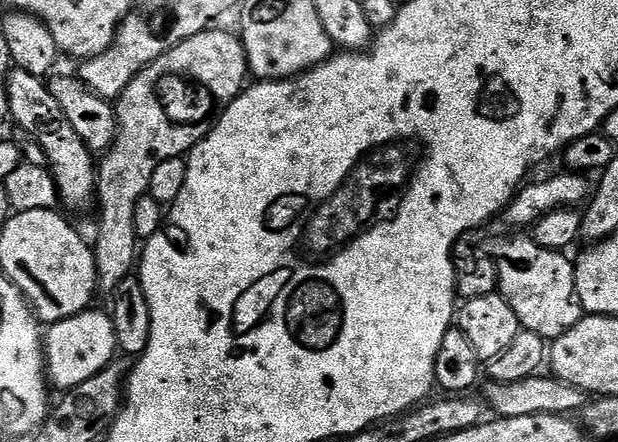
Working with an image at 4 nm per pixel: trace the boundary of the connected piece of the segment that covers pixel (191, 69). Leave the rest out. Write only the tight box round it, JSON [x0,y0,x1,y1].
[93,30,248,292]

